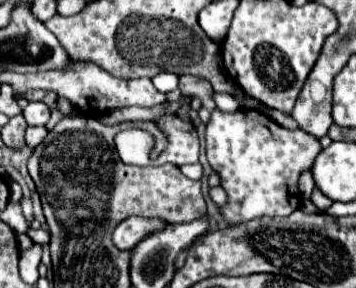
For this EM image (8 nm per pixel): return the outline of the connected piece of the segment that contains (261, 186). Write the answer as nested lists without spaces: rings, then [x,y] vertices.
[[[239,108],[233,113],[223,113],[219,109],[211,111],[209,123],[205,127],[205,143],[207,161],[221,177],[221,187],[227,193],[227,203],[219,207],[219,213],[229,227],[247,223],[257,217],[287,217],[299,209],[301,193],[297,189],[297,181],[301,173],[311,171],[315,157],[321,153],[319,139],[303,133],[301,129],[285,129],[255,109]]]

